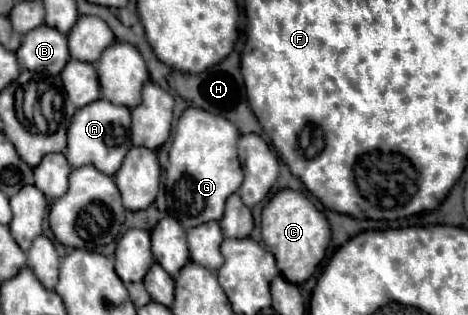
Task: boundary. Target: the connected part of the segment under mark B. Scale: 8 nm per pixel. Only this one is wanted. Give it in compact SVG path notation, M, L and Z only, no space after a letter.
M34 28L22 38L20 48L16 50L16 58L18 64L30 72L60 74L70 58L66 36L56 32L56 28Z

